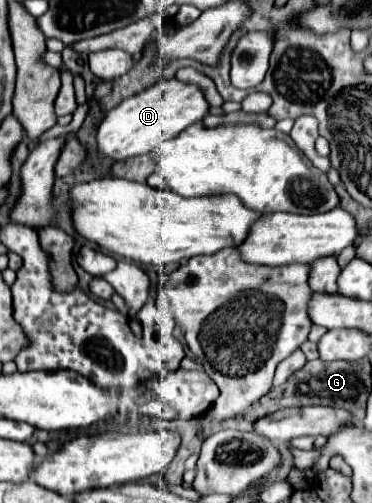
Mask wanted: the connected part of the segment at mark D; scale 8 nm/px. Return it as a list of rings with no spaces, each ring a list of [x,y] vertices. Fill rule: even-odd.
[[[161,78],[157,84],[149,86],[149,90],[125,98],[125,102],[107,112],[97,132],[97,148],[103,156],[115,160],[147,154],[155,150],[157,144],[175,138],[187,126],[203,120],[207,112],[209,102],[197,84],[179,82],[177,78]]]

